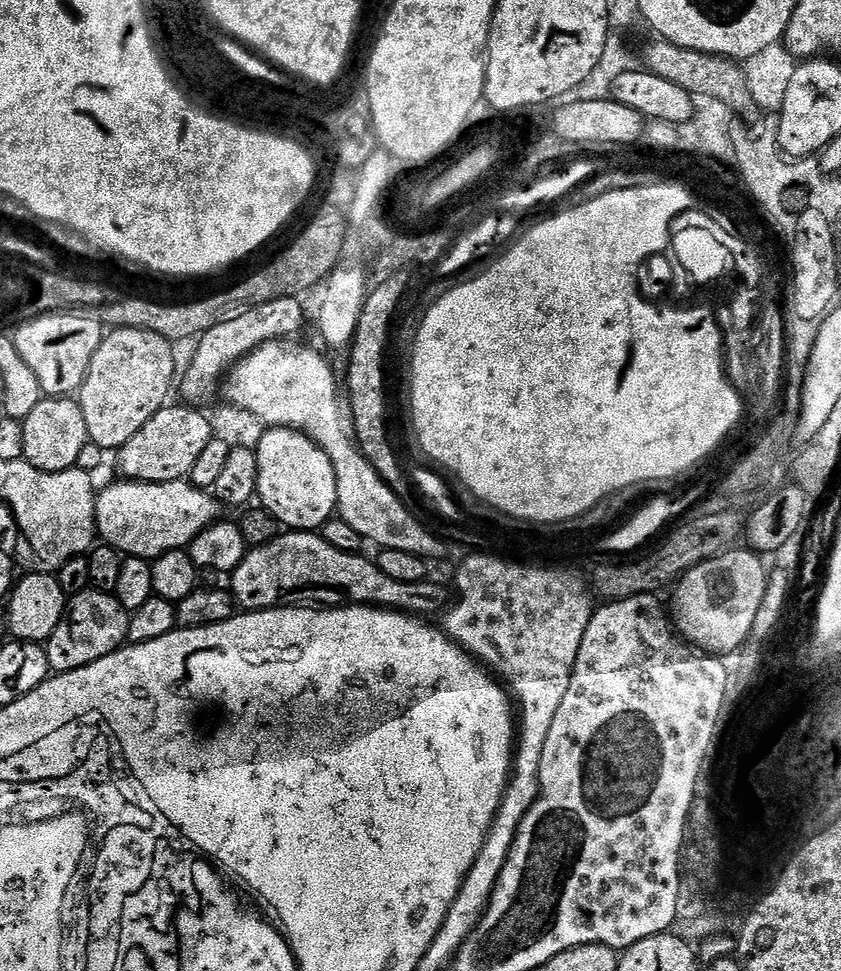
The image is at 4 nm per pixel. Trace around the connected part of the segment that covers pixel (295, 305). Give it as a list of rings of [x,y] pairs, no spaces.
[[[296,298],[266,302],[265,305],[251,308],[249,312],[242,312],[238,318],[230,318],[230,322],[222,322],[222,326],[214,326],[214,330],[199,337],[195,345],[196,353],[192,356],[192,365],[184,376],[184,396],[188,399],[185,401],[192,406],[210,403],[215,398],[216,391],[219,388],[221,391],[222,381],[229,369],[251,355],[256,348],[273,343],[277,338],[291,337],[288,336],[291,332],[298,331],[304,320],[300,302]]]

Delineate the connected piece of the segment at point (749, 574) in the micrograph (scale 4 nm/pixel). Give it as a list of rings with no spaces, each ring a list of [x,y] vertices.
[[[723,551],[701,561],[679,578],[672,596],[671,611],[683,639],[693,649],[717,658],[727,657],[727,652],[739,653],[745,647],[769,581],[765,561],[759,555],[752,560],[755,551],[736,551]]]

